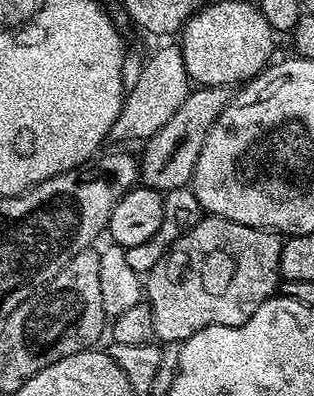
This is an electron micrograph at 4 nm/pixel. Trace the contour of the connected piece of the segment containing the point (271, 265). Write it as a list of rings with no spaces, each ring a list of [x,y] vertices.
[[[203,216],[145,275],[144,298],[152,308],[155,339],[162,344],[181,344],[209,326],[247,322],[279,289],[282,244],[273,230]]]

